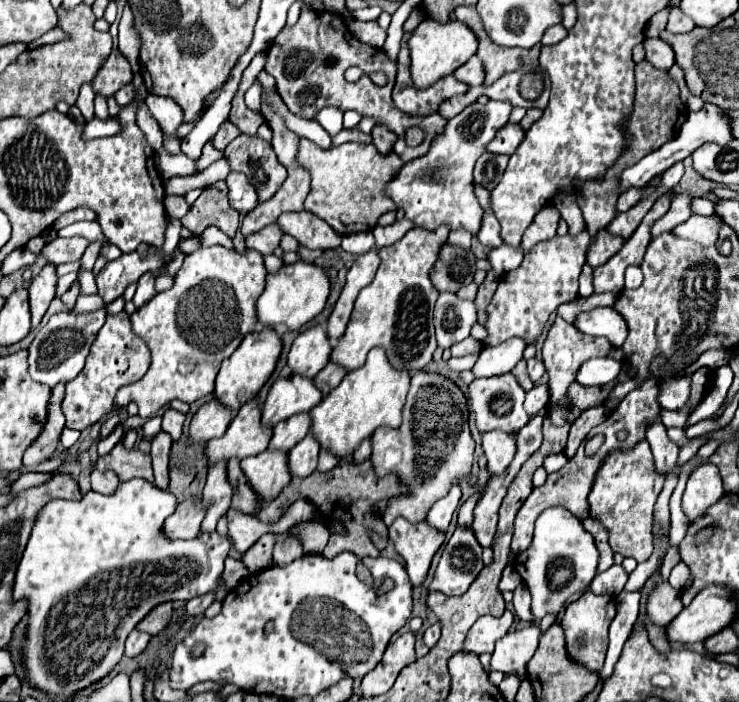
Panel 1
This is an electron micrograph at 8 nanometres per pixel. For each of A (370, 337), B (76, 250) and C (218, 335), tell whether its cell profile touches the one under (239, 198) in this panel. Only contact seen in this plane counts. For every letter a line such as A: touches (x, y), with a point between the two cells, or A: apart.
A: apart
B: apart
C: apart

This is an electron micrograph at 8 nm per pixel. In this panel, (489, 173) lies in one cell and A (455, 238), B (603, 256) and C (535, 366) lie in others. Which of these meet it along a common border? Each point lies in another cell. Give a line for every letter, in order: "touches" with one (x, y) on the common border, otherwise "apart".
A: apart
B: apart
C: apart

